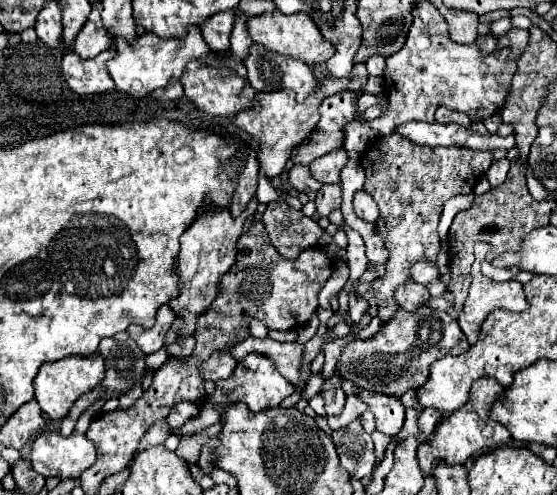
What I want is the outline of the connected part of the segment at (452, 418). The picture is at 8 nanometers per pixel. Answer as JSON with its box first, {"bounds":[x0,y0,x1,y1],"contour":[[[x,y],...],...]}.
{"bounds":[418,378,510,476],"contour":[[[480,378],[472,384],[470,388],[470,400],[458,408],[458,412],[452,412],[446,420],[442,420],[442,424],[436,424],[434,428],[434,436],[430,442],[422,442],[418,446],[418,466],[422,468],[424,476],[430,476],[436,468],[438,462],[448,462],[448,464],[466,464],[466,460],[480,452],[482,448],[496,448],[502,446],[510,440],[510,432],[500,424],[490,420],[490,406],[492,402],[502,394],[502,386],[494,380],[494,378]]]}

